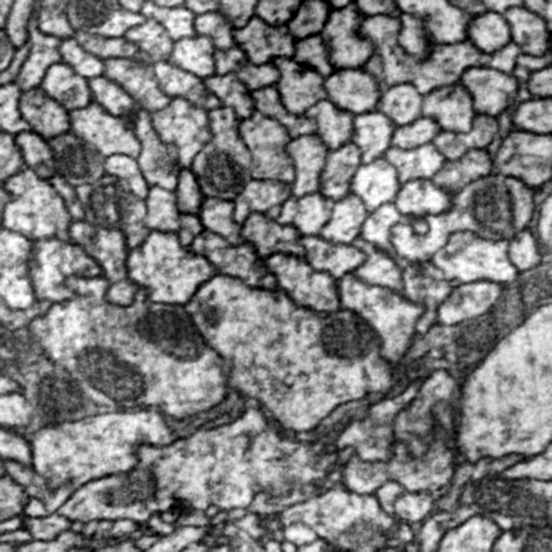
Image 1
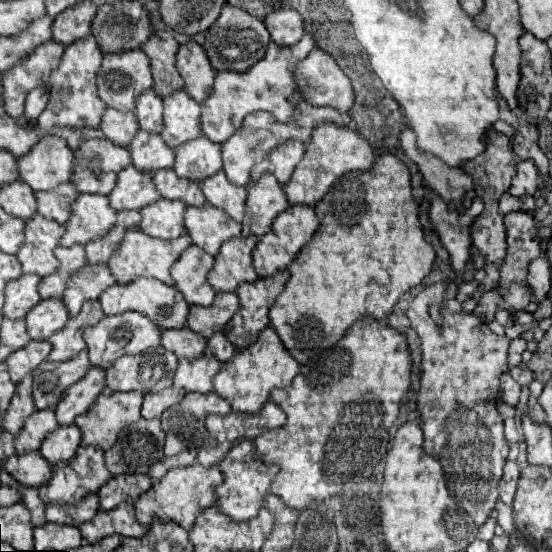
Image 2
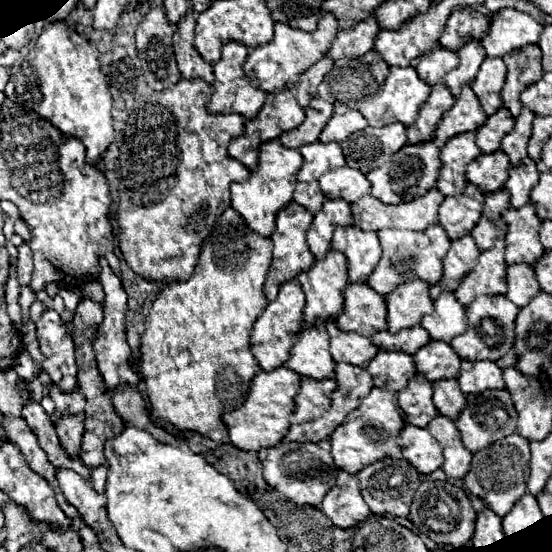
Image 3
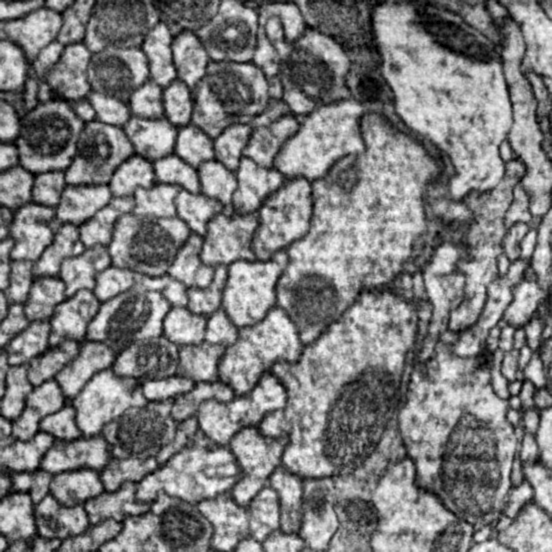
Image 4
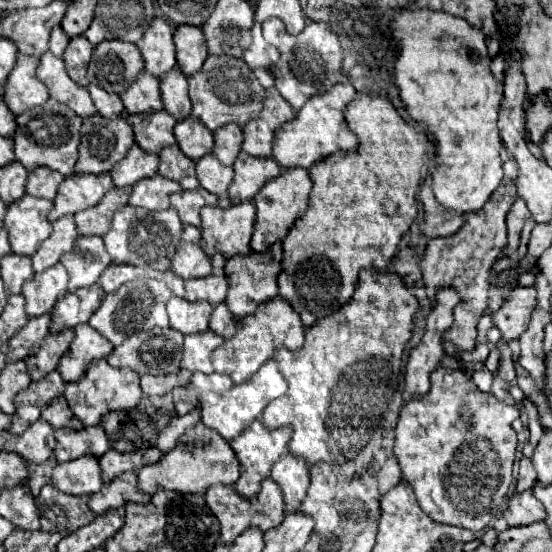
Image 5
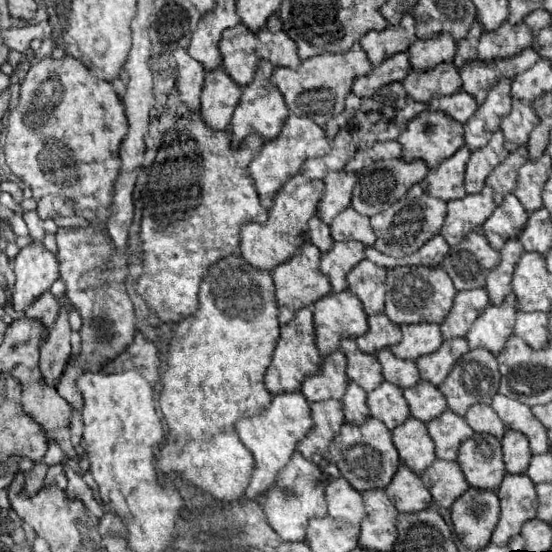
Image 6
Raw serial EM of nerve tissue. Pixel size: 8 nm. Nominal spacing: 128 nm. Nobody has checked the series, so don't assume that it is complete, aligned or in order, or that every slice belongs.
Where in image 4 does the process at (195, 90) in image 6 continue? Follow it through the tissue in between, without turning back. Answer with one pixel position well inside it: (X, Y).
(320, 524)

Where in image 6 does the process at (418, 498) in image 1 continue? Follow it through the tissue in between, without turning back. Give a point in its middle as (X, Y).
(55, 350)

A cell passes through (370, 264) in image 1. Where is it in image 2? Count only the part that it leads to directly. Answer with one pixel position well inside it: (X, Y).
(282, 162)

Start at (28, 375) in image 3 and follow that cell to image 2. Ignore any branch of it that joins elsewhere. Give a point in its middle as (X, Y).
(539, 277)

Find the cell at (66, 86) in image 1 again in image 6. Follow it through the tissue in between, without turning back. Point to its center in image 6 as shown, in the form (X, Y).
(461, 106)

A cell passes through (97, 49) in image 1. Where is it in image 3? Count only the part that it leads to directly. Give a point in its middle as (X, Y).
(487, 84)

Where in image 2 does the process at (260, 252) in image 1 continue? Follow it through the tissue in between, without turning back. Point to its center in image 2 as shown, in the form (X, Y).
(233, 266)

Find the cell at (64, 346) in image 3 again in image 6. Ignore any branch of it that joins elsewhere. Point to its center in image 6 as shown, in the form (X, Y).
(35, 268)

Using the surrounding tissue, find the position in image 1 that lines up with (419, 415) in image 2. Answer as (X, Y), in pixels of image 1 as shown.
(158, 437)

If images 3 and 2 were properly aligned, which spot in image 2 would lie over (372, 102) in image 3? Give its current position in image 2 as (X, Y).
(130, 412)

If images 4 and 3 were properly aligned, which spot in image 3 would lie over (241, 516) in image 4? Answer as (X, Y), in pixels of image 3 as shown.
(228, 37)

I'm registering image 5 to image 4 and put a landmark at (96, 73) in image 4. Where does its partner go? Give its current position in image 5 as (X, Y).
(96, 73)

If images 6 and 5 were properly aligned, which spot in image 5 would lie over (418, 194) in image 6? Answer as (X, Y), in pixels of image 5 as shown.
(120, 328)

